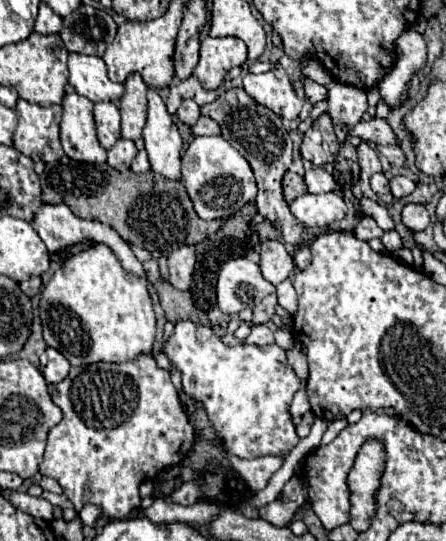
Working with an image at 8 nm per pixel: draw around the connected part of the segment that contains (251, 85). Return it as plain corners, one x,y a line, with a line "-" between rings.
273,68
263,74
245,74
243,88
257,104
267,106
281,118
293,120
303,108
283,68

